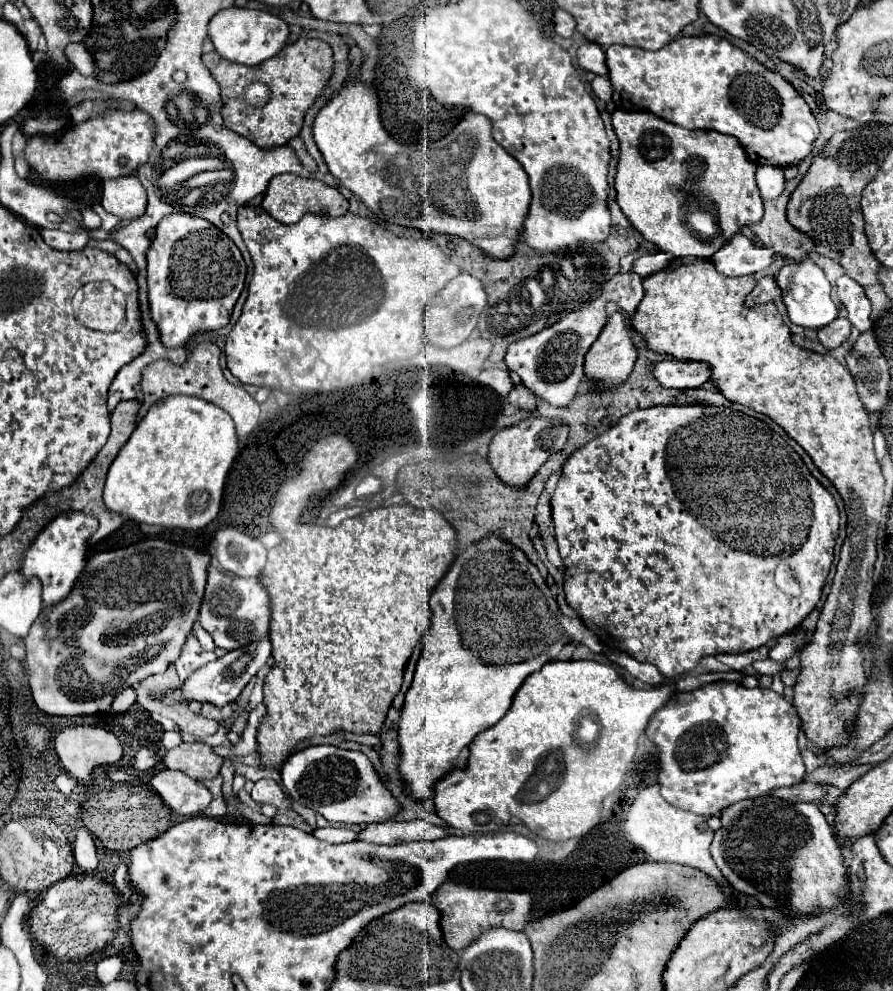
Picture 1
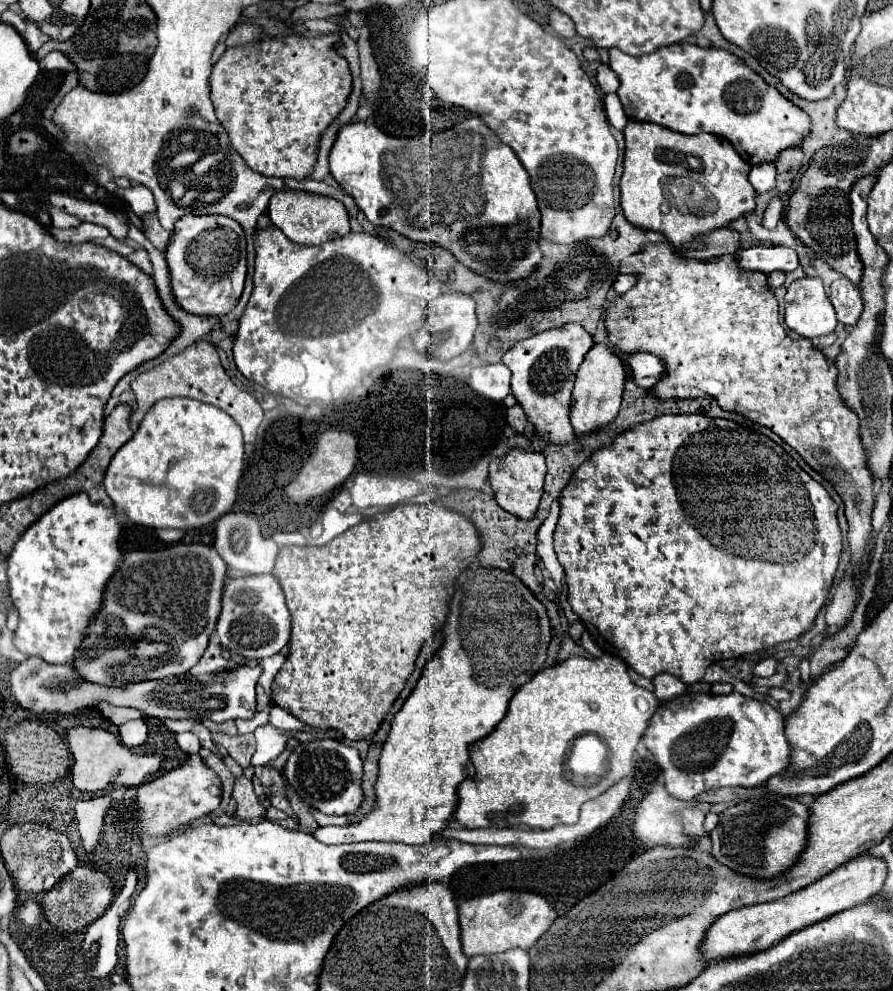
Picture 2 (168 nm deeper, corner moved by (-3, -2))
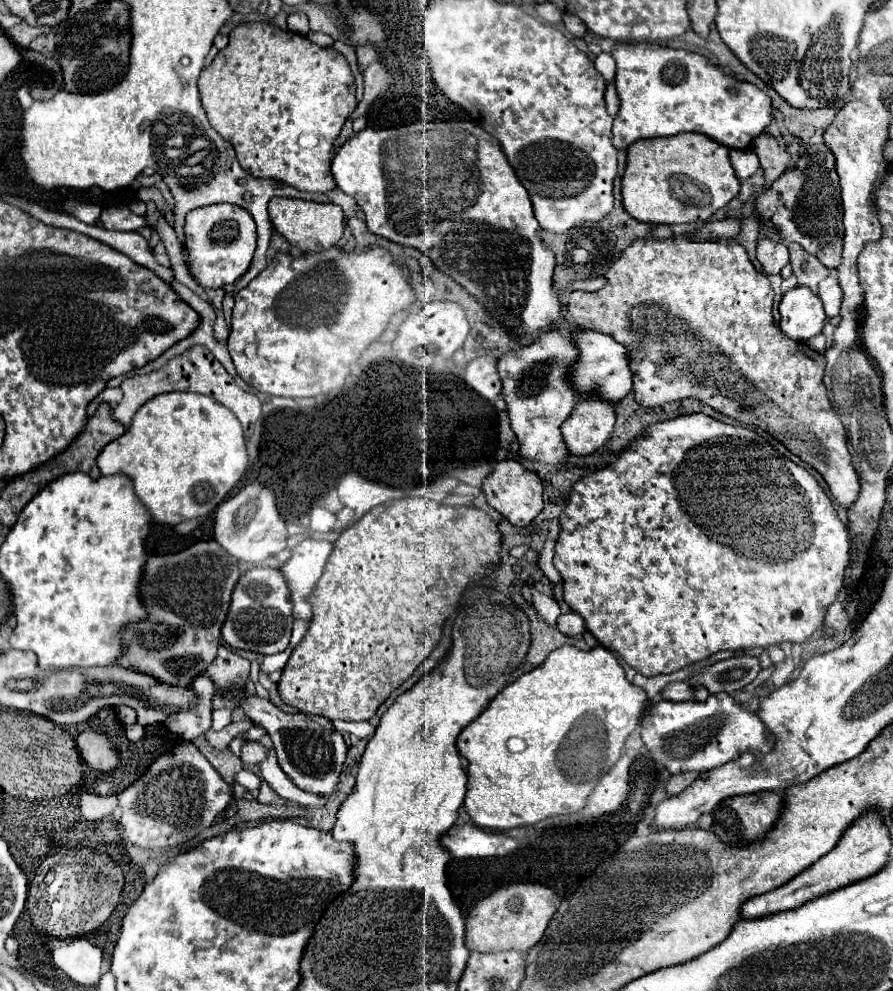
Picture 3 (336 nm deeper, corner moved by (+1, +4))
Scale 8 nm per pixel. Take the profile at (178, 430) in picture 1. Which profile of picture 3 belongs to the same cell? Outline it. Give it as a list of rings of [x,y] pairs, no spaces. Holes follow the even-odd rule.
[[[164,393],[156,395],[138,409],[126,433],[108,443],[100,453],[98,467],[102,475],[130,477],[134,493],[150,511],[152,521],[176,525],[212,513],[244,475],[248,467],[248,455],[240,421],[222,403],[198,393]]]

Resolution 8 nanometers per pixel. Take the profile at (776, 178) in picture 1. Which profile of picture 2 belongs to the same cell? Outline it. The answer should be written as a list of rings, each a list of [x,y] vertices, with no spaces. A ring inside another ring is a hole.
[[[774,163],[752,165],[748,171],[748,181],[756,189],[756,193],[764,193],[776,187],[776,169]]]

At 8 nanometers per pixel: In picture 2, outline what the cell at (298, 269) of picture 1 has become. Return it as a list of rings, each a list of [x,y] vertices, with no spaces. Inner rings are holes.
[[[276,227],[256,231],[254,291],[252,291],[252,297],[240,317],[240,327],[238,327],[238,333],[234,339],[234,363],[248,381],[262,385],[264,389],[268,389],[274,395],[282,395],[282,397],[290,397],[290,399],[292,399],[292,395],[296,395],[296,397],[302,397],[308,401],[324,401],[324,403],[334,403],[334,401],[346,399],[356,387],[360,387],[360,381],[372,369],[390,363],[390,359],[402,339],[412,337],[420,329],[420,323],[424,321],[426,305],[432,299],[436,299],[438,295],[442,295],[442,289],[444,289],[444,283],[436,283],[436,279],[432,279],[432,275],[426,269],[412,263],[394,245],[390,245],[374,235],[368,235],[368,233],[348,233],[342,239],[322,243],[320,247],[300,247],[300,245],[288,241],[288,237],[284,233],[280,233]]]

